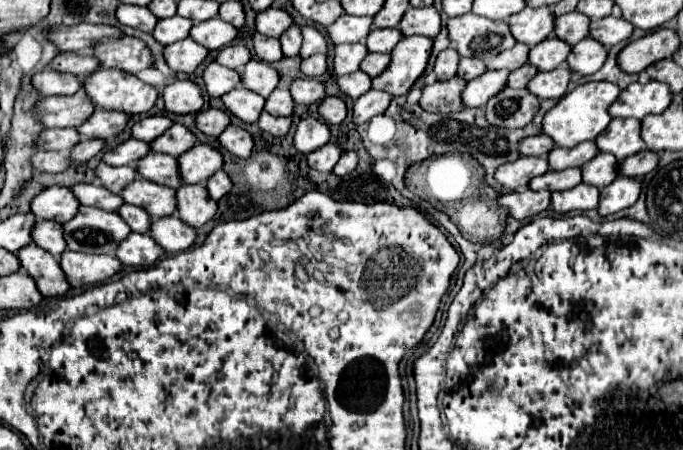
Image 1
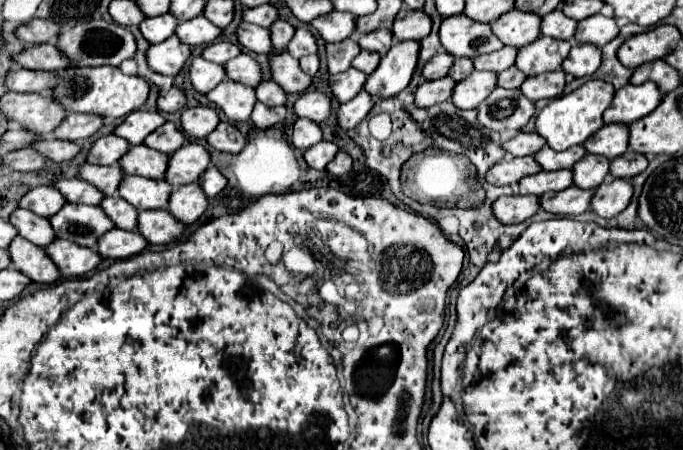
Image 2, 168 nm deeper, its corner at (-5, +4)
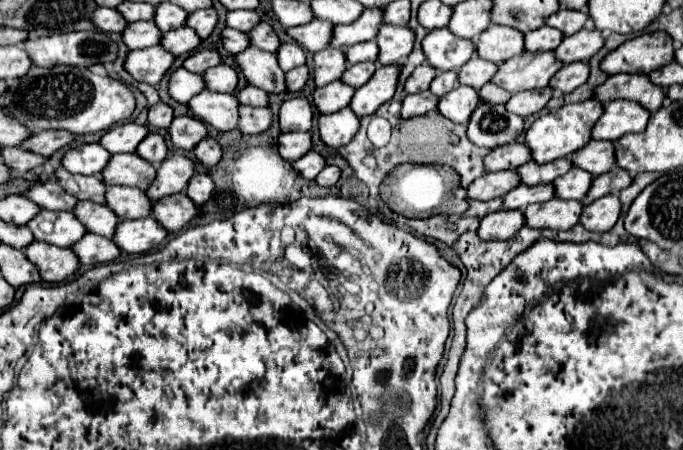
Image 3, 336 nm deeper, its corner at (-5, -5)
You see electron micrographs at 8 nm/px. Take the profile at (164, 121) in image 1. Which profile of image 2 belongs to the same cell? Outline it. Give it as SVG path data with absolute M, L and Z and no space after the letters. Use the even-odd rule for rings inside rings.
M132 111L122 125L114 129L114 135L126 139L132 145L140 145L146 135L156 131L160 125L164 125L166 119L160 113L150 111Z

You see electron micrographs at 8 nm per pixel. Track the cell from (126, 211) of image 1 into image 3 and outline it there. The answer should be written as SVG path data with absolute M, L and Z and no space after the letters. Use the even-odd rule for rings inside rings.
M78 202L74 214L88 228L88 232L100 234L100 236L106 236L106 238L112 238L118 224L120 224L118 216L108 206L102 206L102 204Z

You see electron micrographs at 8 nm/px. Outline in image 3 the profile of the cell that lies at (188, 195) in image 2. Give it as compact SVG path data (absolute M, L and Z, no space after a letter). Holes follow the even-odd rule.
M186 192L166 196L166 198L158 200L152 208L152 216L156 216L156 220L168 232L180 232L196 214L198 214L198 208L188 198Z

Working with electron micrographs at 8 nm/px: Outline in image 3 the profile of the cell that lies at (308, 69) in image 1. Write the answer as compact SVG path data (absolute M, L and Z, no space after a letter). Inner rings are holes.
M298 66L294 70L290 70L286 74L286 82L288 82L288 90L290 92L298 92L304 88L304 84L308 82L308 66Z

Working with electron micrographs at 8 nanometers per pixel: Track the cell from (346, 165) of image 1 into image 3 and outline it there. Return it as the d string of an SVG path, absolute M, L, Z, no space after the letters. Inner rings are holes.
M326 166L318 176L316 182L320 186L334 186L340 180L340 168L338 166Z

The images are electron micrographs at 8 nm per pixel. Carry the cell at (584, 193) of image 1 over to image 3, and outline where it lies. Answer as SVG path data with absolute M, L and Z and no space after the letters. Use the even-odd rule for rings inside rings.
M552 198L544 204L532 204L524 210L526 224L530 228L556 228L556 230L570 230L574 224L580 222L584 204L578 200L560 200Z

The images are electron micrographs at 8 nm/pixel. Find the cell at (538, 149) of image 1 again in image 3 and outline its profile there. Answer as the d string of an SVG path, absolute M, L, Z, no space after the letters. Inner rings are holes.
M512 142L512 144L504 144L500 148L494 148L486 156L484 166L486 166L488 172L496 172L496 170L516 170L522 164L526 164L528 160L532 160L532 150L526 144Z

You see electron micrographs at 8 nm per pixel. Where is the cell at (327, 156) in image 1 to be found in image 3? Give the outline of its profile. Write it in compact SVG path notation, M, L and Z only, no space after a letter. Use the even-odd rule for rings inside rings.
M310 150L310 152L304 154L300 160L296 160L292 166L294 166L296 172L300 172L302 178L314 180L314 178L318 176L318 172L326 166L326 160L324 160L316 150Z

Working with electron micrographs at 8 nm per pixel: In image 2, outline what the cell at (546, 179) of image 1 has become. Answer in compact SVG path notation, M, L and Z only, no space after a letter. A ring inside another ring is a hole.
M558 169L558 171L538 171L534 175L528 175L520 179L520 195L544 195L548 191L560 191L572 185L572 173L570 169Z

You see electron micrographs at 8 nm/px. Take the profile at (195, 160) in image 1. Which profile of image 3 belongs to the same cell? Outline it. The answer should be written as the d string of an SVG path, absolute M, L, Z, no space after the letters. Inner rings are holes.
M174 154L168 156L162 166L158 168L154 184L148 188L148 196L152 200L160 200L164 196L184 192L188 186L188 180L196 174L196 166L188 156Z

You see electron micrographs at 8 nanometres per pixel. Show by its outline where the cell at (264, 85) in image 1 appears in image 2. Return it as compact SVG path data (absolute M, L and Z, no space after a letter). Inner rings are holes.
M240 53L238 57L224 63L224 71L226 71L228 79L250 85L250 87L256 87L262 81L262 73L260 73L258 63L246 53Z

